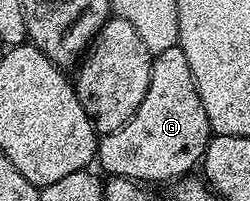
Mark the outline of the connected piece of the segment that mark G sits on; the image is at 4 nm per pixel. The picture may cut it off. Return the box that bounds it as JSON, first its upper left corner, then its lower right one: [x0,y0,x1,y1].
[96,44,212,184]

